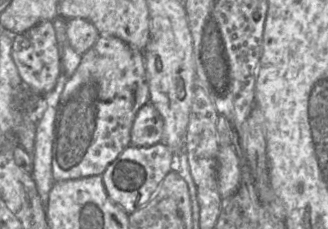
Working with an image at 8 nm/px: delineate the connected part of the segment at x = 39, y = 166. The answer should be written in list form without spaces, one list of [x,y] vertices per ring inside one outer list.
[[[61,64],[61,74],[58,77],[56,86],[51,92],[42,96],[47,103],[47,109],[36,126],[35,145],[32,155],[32,177],[45,207],[54,182],[51,166],[53,123],[61,94],[68,79],[62,71]]]

